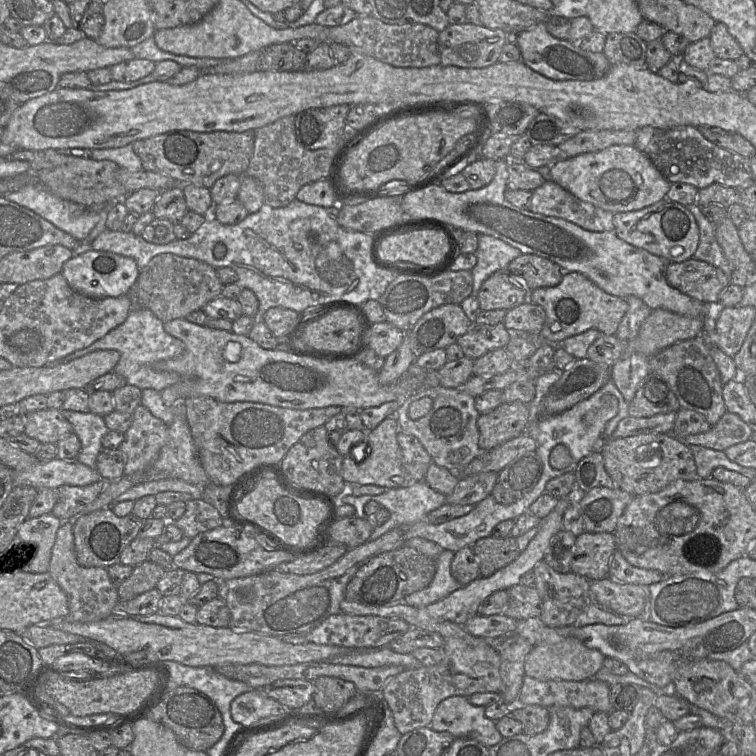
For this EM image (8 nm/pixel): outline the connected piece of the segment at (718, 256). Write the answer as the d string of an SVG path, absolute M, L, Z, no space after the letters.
M696 202L686 205L699 228L699 244L693 257L721 269L730 278L735 268L725 258L715 237L715 225L701 213L701 206L704 205L698 205Z

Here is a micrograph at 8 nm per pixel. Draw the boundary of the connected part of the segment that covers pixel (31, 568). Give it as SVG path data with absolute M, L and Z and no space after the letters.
M44 514L37 518L27 518L19 527L17 535L20 537L19 546L20 553L25 553L24 548L29 550L28 558L25 560L25 565L21 568L29 573L40 574L49 572L50 560L52 555L52 549L56 540L57 531L59 530L62 522L54 515Z

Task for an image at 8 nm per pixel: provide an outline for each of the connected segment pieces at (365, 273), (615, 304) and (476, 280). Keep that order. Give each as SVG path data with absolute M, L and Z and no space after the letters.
M297 199L279 208L263 204L257 212L233 225L224 225L216 219L215 204L212 203L203 215L205 221L190 237L164 245L149 243L133 232L106 229L111 205L106 203L102 207L99 222L73 255L90 250L107 251L134 259L140 270L152 258L164 253L194 258L215 269L230 267L238 275L236 283L257 296L259 307L253 317L255 322L263 321L263 316L272 307L301 313L336 300L363 305L367 300L379 300L396 278L395 274L379 268L373 261L373 235L339 225L340 202L332 207L310 205Z
M564 272L561 282L554 287L538 288L528 292L528 301L541 306L545 311L545 323L540 331L541 345L547 343L555 349L566 338L596 329L604 335L616 334L619 323L625 315L628 304L624 298L606 293L589 278L579 272Z
M487 234L478 235L475 251L477 263L470 271L473 278L472 295L477 296L483 282L493 273L507 271L509 263L522 252L508 243Z

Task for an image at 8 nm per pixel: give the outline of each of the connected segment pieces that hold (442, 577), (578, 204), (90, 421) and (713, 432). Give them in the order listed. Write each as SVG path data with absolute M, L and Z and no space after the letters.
M443 550L435 559L436 571L431 584L406 596L403 602L411 607L425 608L459 589L461 585L451 575L451 562L454 553L449 550Z
M552 180L532 191L528 210L565 219L593 232L614 230L612 212L575 197Z
M63 410L61 413L73 426L73 433L81 443L76 461L91 469L96 469L97 456L102 449L102 439L109 431L103 417L92 412Z
M726 411L708 431L678 439L689 447L698 445L724 452L733 445L750 440L752 435L751 428L737 414Z

